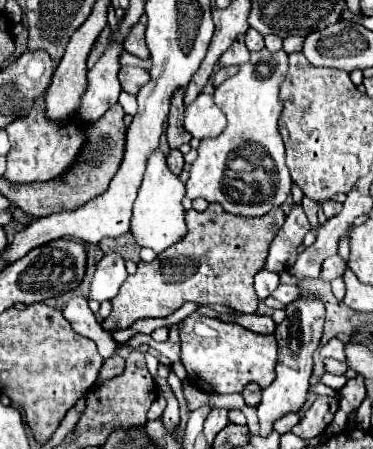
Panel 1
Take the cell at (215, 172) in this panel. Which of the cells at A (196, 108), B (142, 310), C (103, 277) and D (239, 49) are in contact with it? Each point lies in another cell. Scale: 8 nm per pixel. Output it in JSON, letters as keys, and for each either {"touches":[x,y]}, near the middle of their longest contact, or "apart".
{"A":{"touches":[223,114]},"B":{"touches":[240,214]},"C":"apart","D":{"touches":[247,61]}}

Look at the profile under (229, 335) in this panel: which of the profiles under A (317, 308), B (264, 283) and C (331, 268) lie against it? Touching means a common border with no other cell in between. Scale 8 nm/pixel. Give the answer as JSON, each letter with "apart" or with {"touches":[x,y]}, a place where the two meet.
{"A":{"touches":[276,362]},"B":"apart","C":"apart"}

